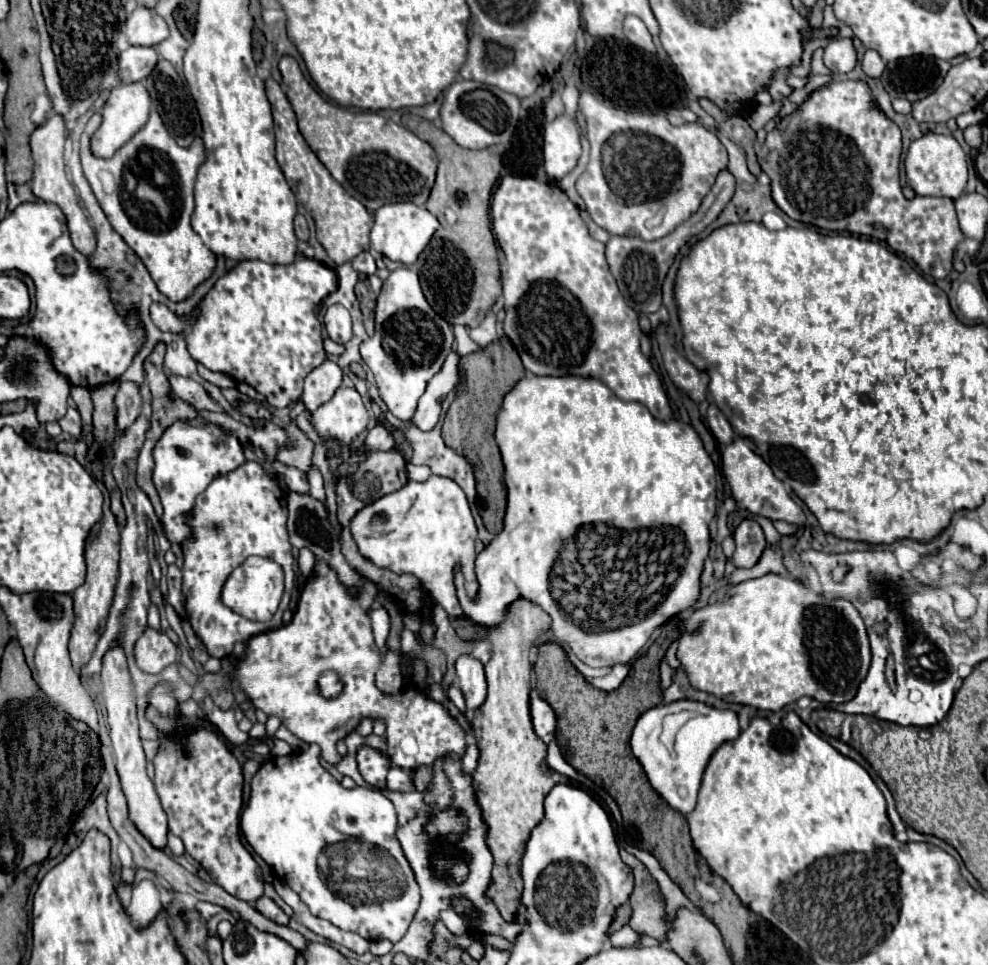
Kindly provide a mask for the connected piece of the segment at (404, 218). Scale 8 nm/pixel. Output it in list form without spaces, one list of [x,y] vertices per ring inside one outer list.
[[[408,201],[406,203],[386,203],[374,213],[370,245],[392,261],[412,265],[418,259],[418,255],[424,251],[424,247],[428,245],[428,241],[432,239],[438,227],[440,227],[438,219],[426,207],[418,207]]]

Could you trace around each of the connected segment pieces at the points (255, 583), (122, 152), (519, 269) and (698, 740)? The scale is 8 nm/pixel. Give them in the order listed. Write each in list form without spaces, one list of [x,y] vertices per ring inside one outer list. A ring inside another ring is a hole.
[[[250,557],[246,559],[246,563],[236,567],[232,575],[228,577],[228,581],[224,583],[222,603],[244,617],[250,617],[252,621],[266,621],[276,613],[280,597],[282,597],[282,589],[284,589],[284,579],[282,579],[282,569],[278,567],[278,563],[266,557]]]
[[[150,111],[148,123],[136,131],[110,159],[100,159],[90,151],[90,133],[96,131],[100,113],[92,115],[82,139],[80,155],[86,179],[104,209],[112,227],[134,249],[150,271],[158,289],[174,303],[188,299],[194,289],[212,277],[216,255],[202,243],[200,235],[190,229],[192,191],[198,167],[206,161],[206,147],[200,137],[190,149],[180,147],[166,131],[158,111]]]
[[[506,175],[500,179],[494,195],[492,195],[492,227],[494,227],[494,235],[496,241],[504,253],[502,259],[502,287],[504,287],[504,309],[506,309],[506,319],[504,319],[504,333],[510,337],[510,341],[514,343],[524,367],[534,373],[534,375],[582,375],[582,377],[596,377],[600,381],[604,381],[614,395],[618,395],[624,401],[638,401],[644,407],[648,407],[648,411],[656,417],[656,419],[672,419],[672,409],[666,397],[666,391],[656,375],[656,371],[652,369],[650,359],[640,351],[640,327],[638,327],[638,313],[630,307],[626,307],[626,301],[622,299],[622,293],[618,291],[618,285],[614,283],[614,277],[610,275],[610,267],[606,267],[606,245],[596,241],[594,237],[590,237],[588,233],[588,225],[584,223],[584,219],[580,217],[578,207],[566,197],[566,193],[560,187],[554,187],[550,183],[542,183],[534,177],[516,177],[516,175]]]
[[[680,699],[678,703],[660,703],[652,709],[648,709],[646,713],[642,713],[636,721],[636,727],[632,731],[632,753],[636,755],[636,759],[640,761],[640,765],[644,767],[650,785],[664,797],[664,801],[668,801],[668,805],[676,811],[680,811],[682,815],[694,811],[696,807],[696,797],[698,797],[698,789],[700,789],[700,781],[702,781],[702,773],[704,767],[710,759],[710,755],[726,741],[732,741],[740,735],[740,727],[738,727],[738,715],[732,709],[716,709],[710,707],[706,703],[698,703],[692,699]],[[674,707],[694,707],[696,711],[704,711],[704,715],[698,715],[698,719],[690,719],[676,737],[674,749],[676,755],[670,755],[668,749],[660,743],[660,729],[662,729],[662,719],[668,713],[674,713]]]

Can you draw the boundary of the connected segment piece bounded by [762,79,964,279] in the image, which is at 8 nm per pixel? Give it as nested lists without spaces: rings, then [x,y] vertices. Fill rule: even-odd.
[[[832,81],[830,85],[814,91],[794,115],[784,117],[774,131],[766,137],[768,155],[764,173],[770,177],[774,203],[790,217],[826,231],[850,231],[854,235],[884,241],[896,253],[912,259],[924,275],[946,279],[952,271],[952,257],[956,245],[962,241],[954,205],[948,197],[938,201],[910,201],[902,195],[898,163],[902,153],[900,129],[876,105],[872,89],[866,81]],[[790,119],[800,119],[800,133],[790,133]]]

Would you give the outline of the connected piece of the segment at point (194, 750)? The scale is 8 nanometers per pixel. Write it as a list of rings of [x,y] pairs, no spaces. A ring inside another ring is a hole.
[[[196,727],[180,741],[166,739],[154,759],[156,791],[168,815],[170,833],[178,835],[186,853],[194,857],[230,895],[256,903],[264,889],[258,863],[240,841],[242,809],[242,767],[224,741],[208,727]]]

